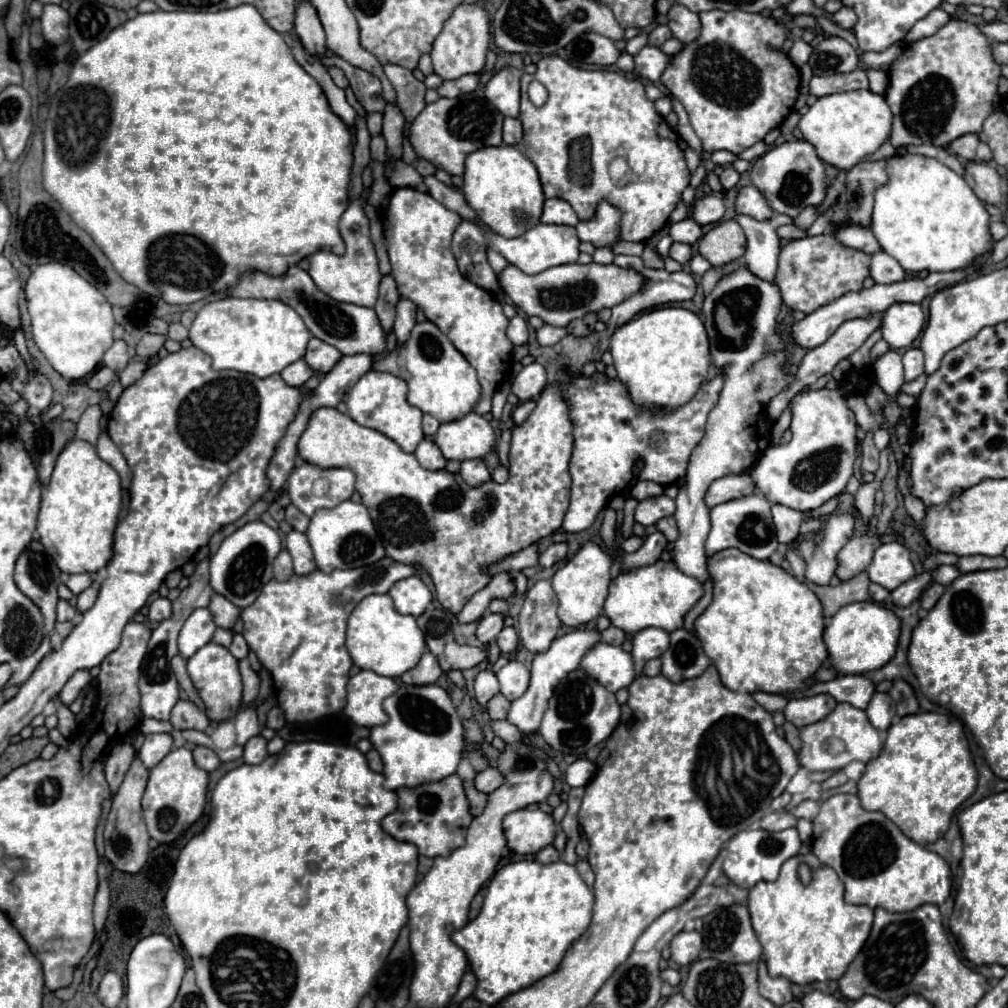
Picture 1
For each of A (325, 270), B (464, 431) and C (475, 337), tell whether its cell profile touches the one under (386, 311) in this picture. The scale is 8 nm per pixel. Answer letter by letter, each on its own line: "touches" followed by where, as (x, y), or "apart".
A: touches (378, 291)
B: apart
C: touches (396, 285)

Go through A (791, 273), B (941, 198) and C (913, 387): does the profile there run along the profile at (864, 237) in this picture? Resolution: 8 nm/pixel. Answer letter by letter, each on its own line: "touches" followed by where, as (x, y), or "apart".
A: touches (848, 246)
B: touches (875, 237)
C: apart

